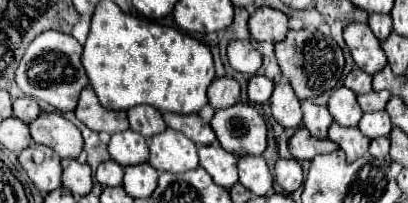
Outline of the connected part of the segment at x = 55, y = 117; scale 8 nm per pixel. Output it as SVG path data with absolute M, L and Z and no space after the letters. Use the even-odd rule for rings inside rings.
M42 112L30 124L30 134L36 144L52 148L60 158L78 158L84 146L80 130L56 112Z

